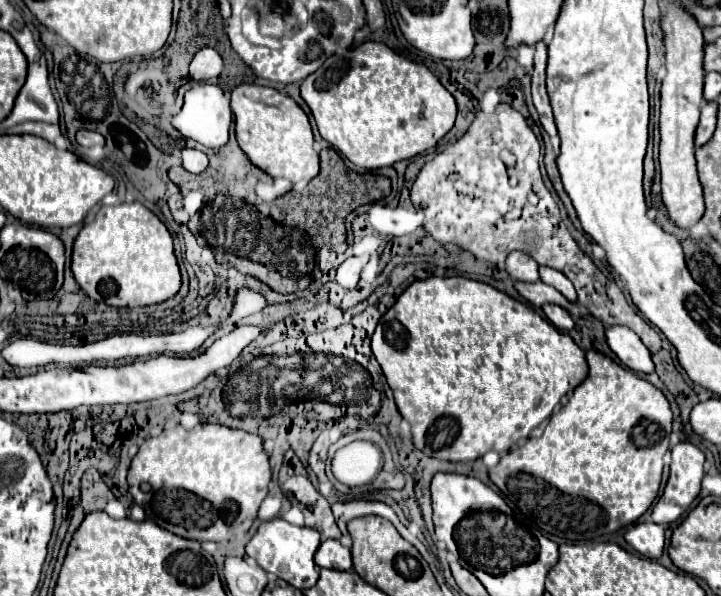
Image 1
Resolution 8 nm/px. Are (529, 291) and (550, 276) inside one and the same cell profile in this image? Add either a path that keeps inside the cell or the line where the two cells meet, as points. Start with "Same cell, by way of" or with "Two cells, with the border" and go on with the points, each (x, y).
Two cells, with the border (539, 280), (557, 289), (569, 302), (578, 301)

